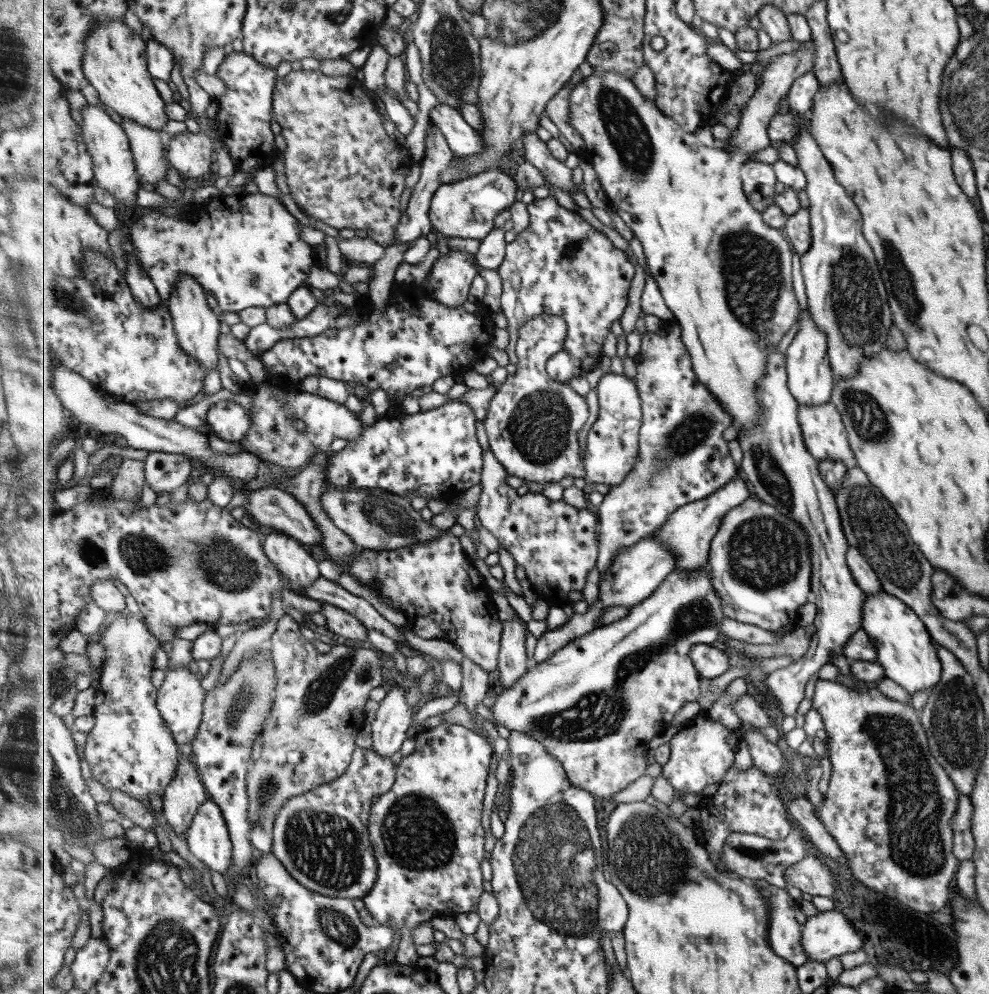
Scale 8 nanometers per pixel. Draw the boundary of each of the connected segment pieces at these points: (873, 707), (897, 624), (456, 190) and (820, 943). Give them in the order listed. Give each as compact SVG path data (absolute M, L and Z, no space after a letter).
M818 679L814 684L811 710L817 711L820 719L823 721L827 732L826 749L828 750L829 762L831 764L831 776L827 787L827 792L822 795L822 804L819 808L819 818L823 827L827 829L830 837L833 839L839 851L843 853L850 873L861 884L877 892L898 900L906 907L912 908L919 913L931 914L938 912L948 904L953 888L953 876L956 872L956 866L959 861L953 857L952 852L952 829L951 819L957 808L957 792L948 777L948 774L941 768L940 764L930 755L924 728L921 726L918 711L913 709L909 703L901 703L888 699L881 694L877 688L861 689L853 691L841 683Z
M883 590L865 595L862 628L872 640L876 654L873 661L883 667L884 678L905 688L909 696L917 690L929 690L940 679L941 665L932 638L919 617L898 598Z
M493 169L451 184L443 184L432 200L430 217L441 238L475 238L482 240L495 228L499 212L509 210L517 202L519 189L512 174Z
M839 908L806 918L803 947L808 960L824 963L834 956L862 949L863 934L854 927L853 922L843 916Z

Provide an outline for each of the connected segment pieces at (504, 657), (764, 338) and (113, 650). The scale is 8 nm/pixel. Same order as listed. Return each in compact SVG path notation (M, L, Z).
M509 619L503 622L502 645L500 648L500 659L498 670L500 671L500 686L511 688L520 678L530 671L529 654L527 654L527 626L526 621L519 619Z
M809 39L801 43L800 49L797 49L794 53L779 55L765 65L765 69L760 72L760 85L756 93L747 100L747 108L738 116L738 125L731 132L731 136L727 139L723 149L711 148L703 144L694 133L685 132L676 120L661 111L656 101L649 100L649 96L645 96L640 91L635 81L627 76L621 76L619 72L609 70L603 72L601 76L594 74L586 78L581 84L578 84L571 93L570 123L576 128L576 131L579 131L581 136L584 136L587 152L591 154L590 162L593 163L597 171L601 187L607 193L616 212L633 229L636 238L640 241L650 272L659 283L660 291L668 308L674 313L675 320L681 326L684 344L692 355L693 369L696 370L697 377L719 397L724 408L728 409L728 413L734 418L733 424L737 424L739 434L744 430L752 430L760 423L762 406L756 391L761 380L767 375L769 353L773 352L774 348L777 348L779 342L785 338L785 334L797 324L797 319L800 319L801 313L801 304L799 304L799 298L797 298L795 288L793 288L793 253L795 250L785 236L784 231L767 224L764 219L764 213L757 209L748 199L748 195L744 191L741 170L743 170L745 162L753 159L752 154L754 152L764 151L774 145L772 138L768 135L768 128L773 117L779 114L777 107L781 105L781 101L787 98L793 83L798 78L801 78L802 74L812 70L815 55L815 43Z
M124 612L110 615L110 621L103 630L101 642L106 649L105 665L101 667L100 683L96 696L94 714L71 718L74 739L77 746L83 749L86 762L89 764L93 778L111 791L121 791L136 800L148 802L151 794L163 798L165 789L173 783L179 768L180 755L176 737L169 730L167 720L158 707L158 689L151 682L151 674L155 670L153 656L159 647L165 647L155 635L151 636L143 622L137 622L133 616L125 616Z

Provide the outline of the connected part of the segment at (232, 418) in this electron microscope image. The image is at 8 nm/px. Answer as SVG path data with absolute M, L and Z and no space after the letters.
M221 401L209 407L207 425L219 439L238 443L247 438L252 418L241 404Z

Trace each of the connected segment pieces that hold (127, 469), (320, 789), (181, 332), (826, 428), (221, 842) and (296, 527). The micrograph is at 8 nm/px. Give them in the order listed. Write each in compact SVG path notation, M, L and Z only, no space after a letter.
M123 462L116 473L112 486L112 495L123 500L138 502L146 483L145 463Z
M372 747L356 748L352 763L341 779L317 786L317 789L305 795L293 797L277 815L277 821L271 829L274 836L273 854L279 862L309 890L328 897L364 899L376 886L379 865L369 833L369 815L371 798L385 795L396 784L398 765L389 757L377 754Z
M182 274L169 300L169 311L176 324L177 337L180 338L181 349L196 358L205 373L218 370L220 359L220 325L217 314L207 304L206 290L190 275Z
M832 402L819 406L800 404L800 425L803 442L808 452L820 460L843 461L846 468L853 466L851 446L847 438L840 411Z
M211 798L199 806L185 841L191 855L209 869L221 875L231 869L233 841L220 806Z
M279 488L251 489L248 492L248 503L245 503L244 506L241 507L243 511L245 510L250 514L252 520L255 520L255 522L263 526L269 526L272 531L280 530L280 532L288 534L306 546L323 546L324 544L324 532L321 532L320 525L316 523L316 520L313 520L313 517L309 514L305 505L286 490Z

